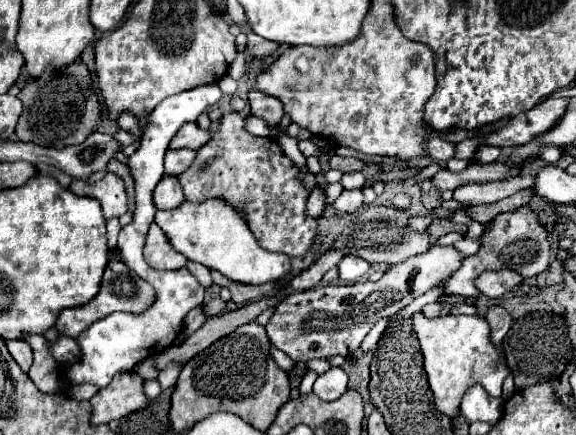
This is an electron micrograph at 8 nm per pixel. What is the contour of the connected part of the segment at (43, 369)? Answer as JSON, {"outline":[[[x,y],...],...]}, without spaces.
{"outline":[[[26,334],[22,338],[24,342],[28,342],[34,350],[34,364],[28,370],[30,380],[36,384],[36,388],[42,394],[54,394],[60,390],[60,382],[58,382],[58,364],[54,362],[54,358],[48,354],[48,344],[46,338],[42,338],[40,334]]]}

